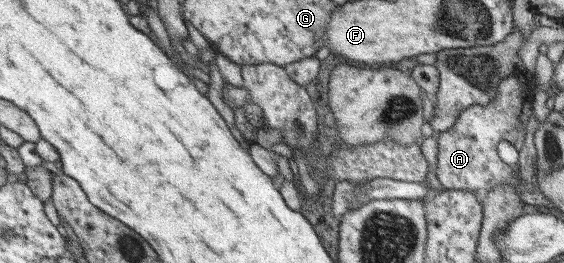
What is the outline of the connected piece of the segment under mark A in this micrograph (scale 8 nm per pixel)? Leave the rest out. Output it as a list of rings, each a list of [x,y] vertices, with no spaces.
[[[516,76],[500,80],[498,94],[492,105],[472,105],[465,108],[449,129],[439,131],[436,145],[435,176],[443,189],[478,191],[482,195],[498,192],[498,186],[513,180],[518,174],[515,165],[502,162],[496,154],[496,145],[505,140],[517,151],[523,145],[526,121],[532,113],[532,94],[516,80]]]

